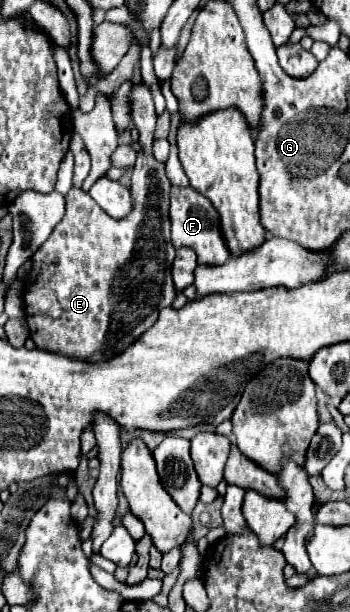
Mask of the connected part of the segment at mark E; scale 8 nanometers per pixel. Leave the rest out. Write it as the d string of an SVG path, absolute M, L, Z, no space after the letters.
M144 83L134 87L132 95L132 121L140 131L142 151L138 153L136 165L132 169L132 185L138 185L138 201L134 203L132 215L116 221L106 215L88 193L78 187L72 187L66 193L66 213L62 221L54 227L48 241L44 241L38 251L32 255L32 271L24 283L24 307L26 307L26 323L30 329L30 337L38 349L60 351L80 361L100 361L108 359L122 349L130 347L134 339L138 339L144 331L148 331L158 313L172 305L176 297L176 289L172 287L172 261L174 247L168 239L170 223L168 223L168 195L170 181L164 171L164 163L156 163L152 157L152 133L156 127L154 99L150 87Z

